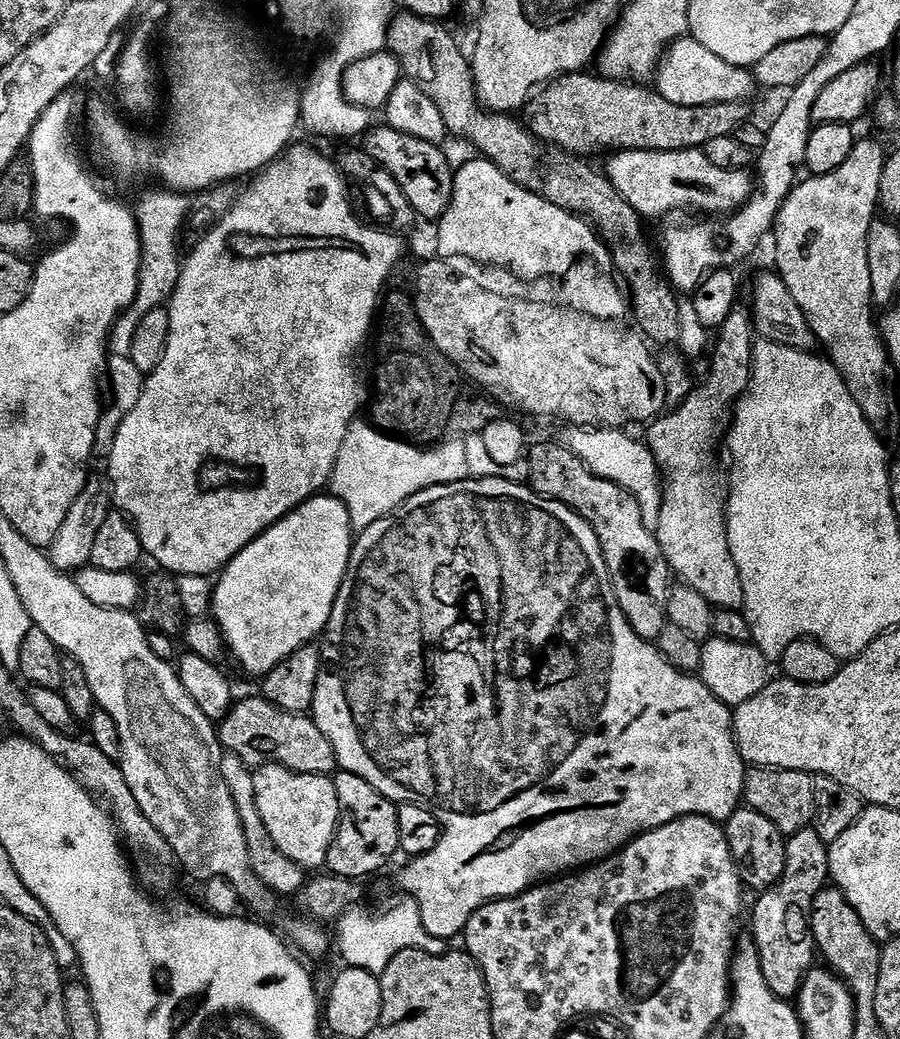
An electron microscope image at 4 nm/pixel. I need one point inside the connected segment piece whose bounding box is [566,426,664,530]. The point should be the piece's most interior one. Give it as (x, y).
(610, 454)

